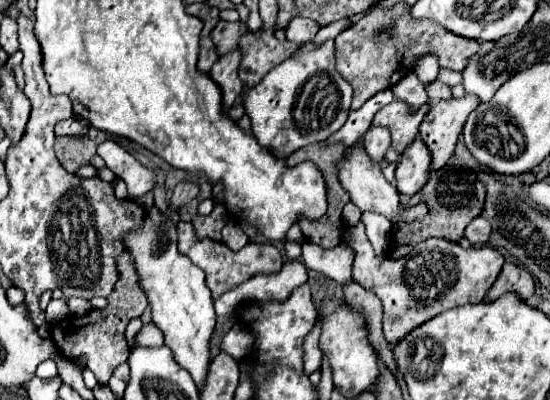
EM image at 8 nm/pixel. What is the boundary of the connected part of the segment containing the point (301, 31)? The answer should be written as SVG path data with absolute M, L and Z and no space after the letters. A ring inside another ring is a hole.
M296 16L294 20L290 20L290 24L286 26L286 38L296 42L296 44L304 44L304 42L312 42L316 32L320 26L316 26L310 18Z

